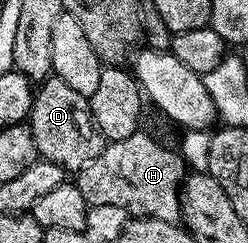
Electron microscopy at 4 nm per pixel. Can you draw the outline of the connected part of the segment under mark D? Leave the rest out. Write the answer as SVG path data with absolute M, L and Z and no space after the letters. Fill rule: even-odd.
M55 74L49 75L35 89L32 97L30 127L37 153L72 174L79 173L90 161L96 160L106 143L104 135L94 122L88 101L89 97L78 94L78 90L71 86L66 86L66 82L62 82L62 78Z

